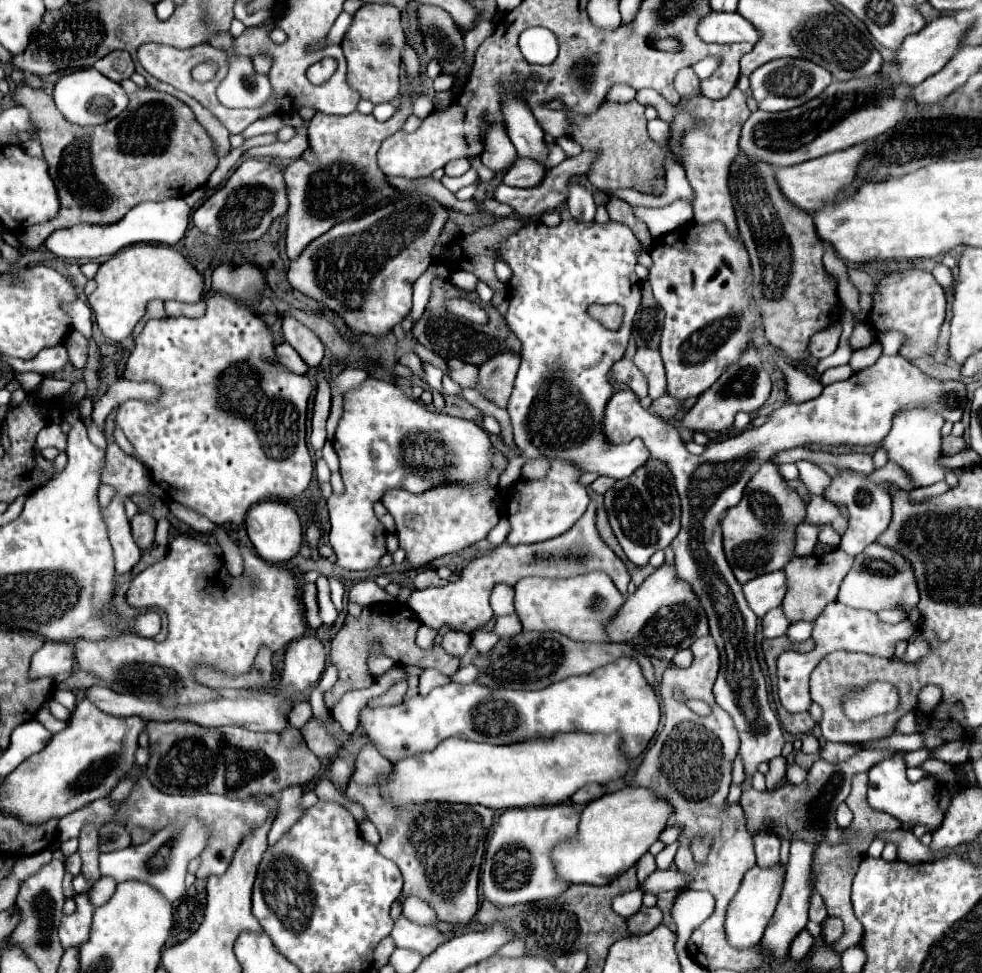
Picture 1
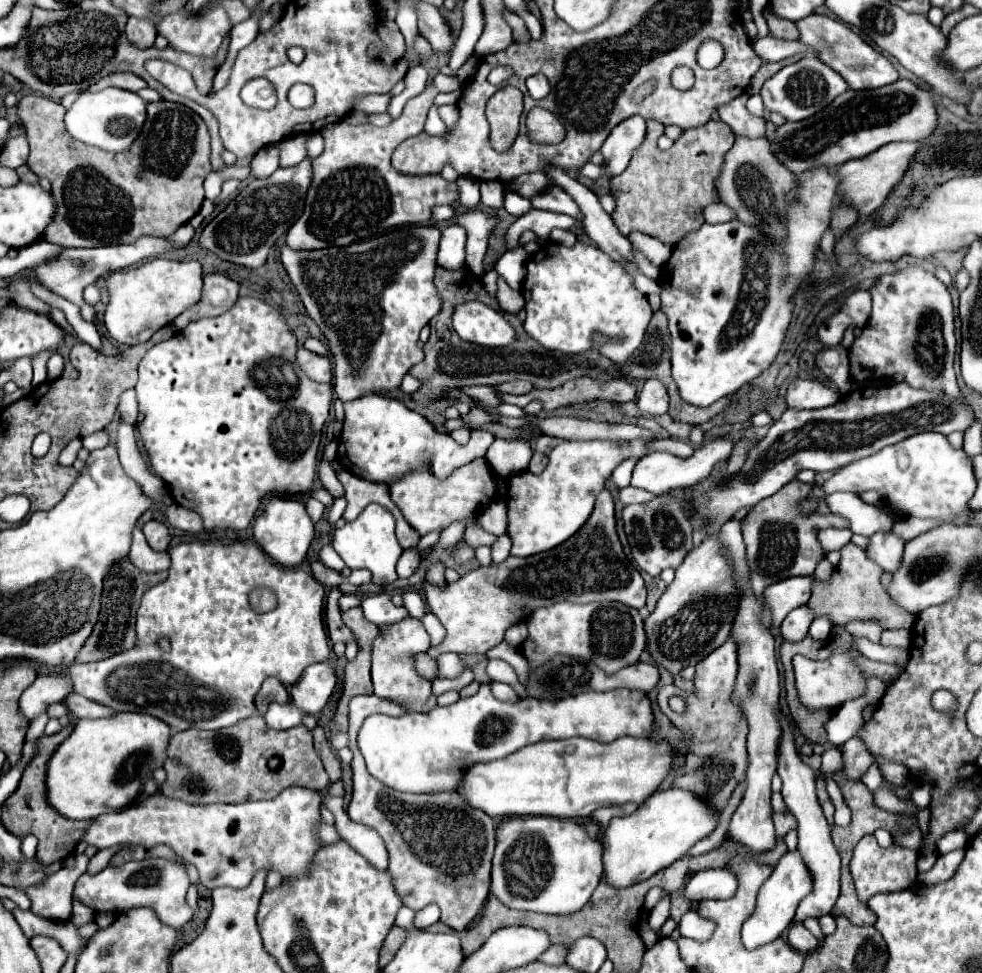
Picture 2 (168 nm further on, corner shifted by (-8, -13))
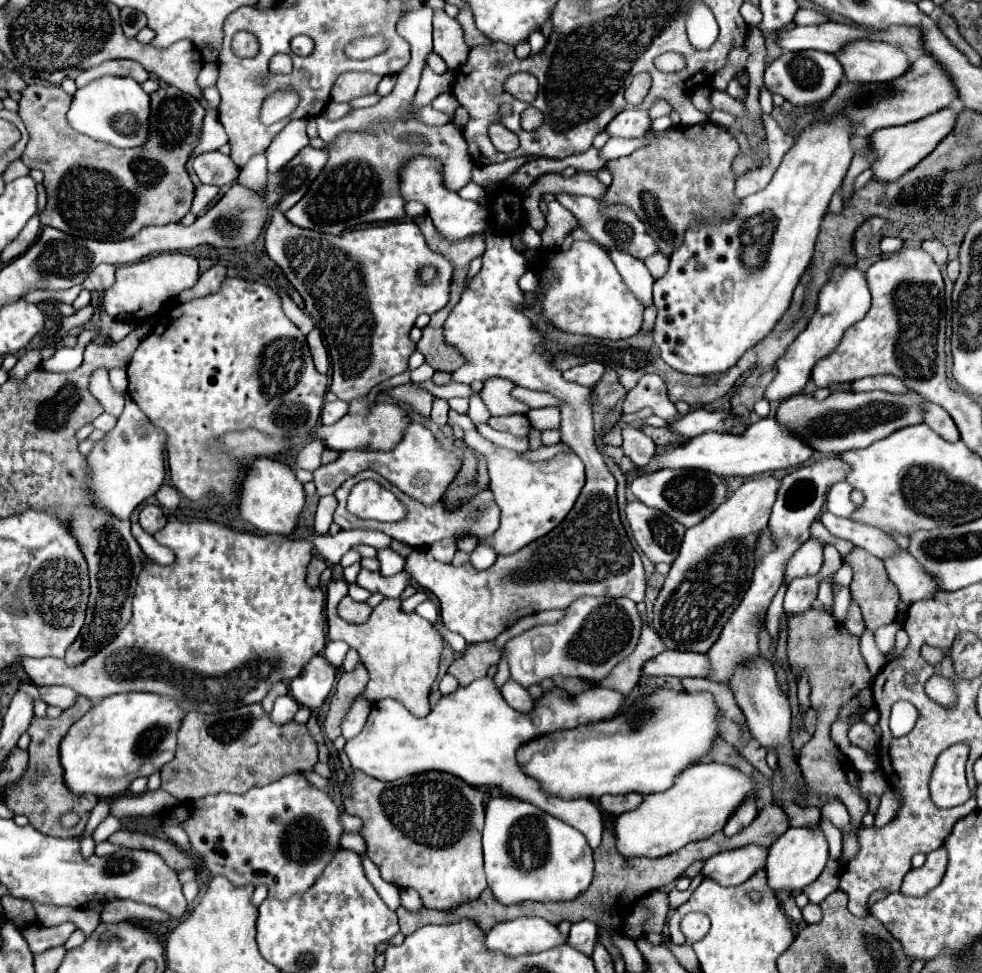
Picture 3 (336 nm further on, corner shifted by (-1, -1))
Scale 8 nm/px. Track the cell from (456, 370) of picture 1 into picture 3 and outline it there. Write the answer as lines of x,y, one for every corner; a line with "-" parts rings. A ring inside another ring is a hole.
586,362
586,364
580,364
580,366
566,370
564,378
568,382
576,382
580,386
594,388
596,382
602,378
602,374
604,374
604,366
600,362

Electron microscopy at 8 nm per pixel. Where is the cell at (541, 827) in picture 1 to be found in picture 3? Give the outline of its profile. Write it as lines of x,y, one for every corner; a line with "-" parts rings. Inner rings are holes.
498,796
488,802
482,844
488,888
502,904
518,904
524,900
572,900
592,882
592,848
584,834
518,798

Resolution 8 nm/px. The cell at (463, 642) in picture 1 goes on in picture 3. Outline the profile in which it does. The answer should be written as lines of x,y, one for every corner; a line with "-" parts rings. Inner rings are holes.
332,579
326,588
326,616
328,616
328,638
344,640
356,648
362,664
366,666
370,680
360,694
368,702
394,698
402,702
412,714
426,716
430,712
428,694
438,674
438,660
442,652
442,636
428,620
416,612
402,612
400,602
384,598
370,614
364,624
350,624
338,616
338,604
348,594
348,583
343,579

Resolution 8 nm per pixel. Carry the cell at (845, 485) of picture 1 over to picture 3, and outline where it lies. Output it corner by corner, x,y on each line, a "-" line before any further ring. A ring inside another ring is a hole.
900,550
898,556
884,560
884,564
886,564
890,580
900,590
900,598
906,606
910,606
912,602
930,598
932,594
940,590
936,576
928,574
916,562
916,558
912,558
912,554
908,554
906,550

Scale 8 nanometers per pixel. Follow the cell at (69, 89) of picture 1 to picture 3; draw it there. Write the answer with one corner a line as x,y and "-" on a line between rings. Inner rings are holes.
106,76
80,90
76,90
72,106
68,110
68,122
74,130
108,142
116,148
136,148
148,140
148,118
150,118
150,96
132,78

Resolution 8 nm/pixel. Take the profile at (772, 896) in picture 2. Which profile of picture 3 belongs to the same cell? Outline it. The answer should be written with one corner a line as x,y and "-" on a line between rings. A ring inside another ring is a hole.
816,824
814,828
788,828
770,846
768,866
766,866
768,886
774,892
778,892
782,888
800,892
800,888
806,888
810,882
814,882
820,876
826,862
828,862
828,840
824,836
820,824

